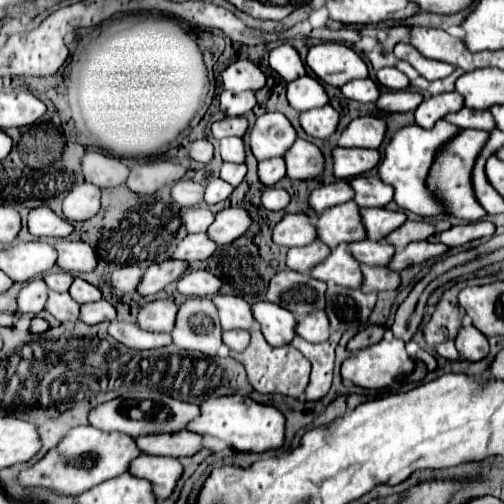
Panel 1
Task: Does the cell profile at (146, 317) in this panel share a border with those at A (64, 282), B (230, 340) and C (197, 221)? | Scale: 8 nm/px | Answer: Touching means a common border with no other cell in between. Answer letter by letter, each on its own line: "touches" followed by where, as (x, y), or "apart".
A: apart
B: apart
C: apart

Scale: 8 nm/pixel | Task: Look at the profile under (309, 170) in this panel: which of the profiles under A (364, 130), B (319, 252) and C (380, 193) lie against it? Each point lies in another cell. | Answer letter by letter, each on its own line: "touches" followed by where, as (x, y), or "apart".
A: apart
B: apart
C: apart

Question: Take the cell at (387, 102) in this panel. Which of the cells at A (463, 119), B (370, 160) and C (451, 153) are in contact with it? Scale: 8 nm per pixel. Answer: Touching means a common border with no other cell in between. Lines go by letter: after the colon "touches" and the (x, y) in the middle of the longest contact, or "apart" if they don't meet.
A: apart
B: apart
C: apart

